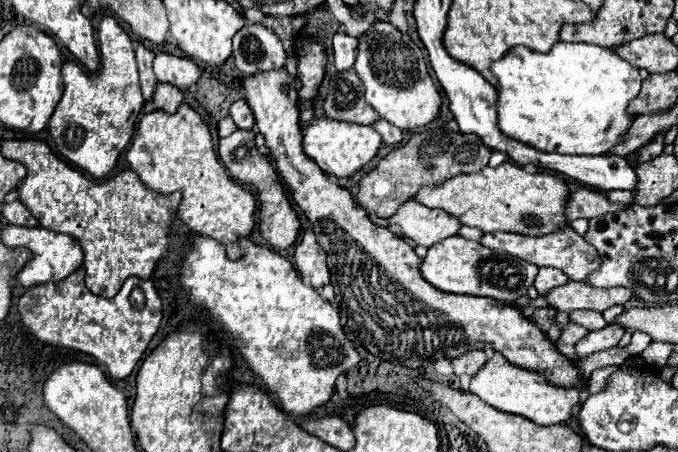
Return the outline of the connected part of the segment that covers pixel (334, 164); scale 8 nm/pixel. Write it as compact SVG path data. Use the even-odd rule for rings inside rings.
M327 116L311 120L303 126L303 150L309 158L313 158L323 172L331 176L353 176L359 168L363 168L379 150L381 136L375 132L373 126L359 126L347 124L341 120L331 120Z

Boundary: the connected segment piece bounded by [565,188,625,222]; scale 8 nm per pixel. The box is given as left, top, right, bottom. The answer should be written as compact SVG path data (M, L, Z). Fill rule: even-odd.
M579 188L577 192L569 194L567 204L565 204L565 216L569 222L577 220L577 218L595 218L595 216L603 216L607 212L615 212L621 210L625 206L619 204L611 204L607 200L607 194L591 190L591 188Z

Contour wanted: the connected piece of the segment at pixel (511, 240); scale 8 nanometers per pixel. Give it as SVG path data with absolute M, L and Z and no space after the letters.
M571 226L561 228L559 232L551 232L551 236L523 236L523 234L509 234L509 232L491 232L483 234L481 244L493 250L503 250L511 256L517 256L521 260L527 260L535 266L553 266L563 270L571 280L581 282L589 272L593 272L599 266L599 254L591 244L583 240Z

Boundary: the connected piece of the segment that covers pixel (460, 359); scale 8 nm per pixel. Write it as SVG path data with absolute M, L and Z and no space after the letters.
M467 350L463 356L457 356L451 360L453 370L457 376L461 376L463 372L467 374L475 374L479 372L479 368L487 362L487 354L483 350Z

